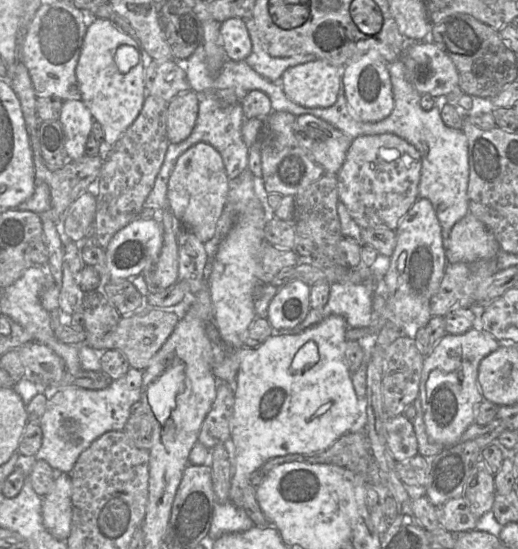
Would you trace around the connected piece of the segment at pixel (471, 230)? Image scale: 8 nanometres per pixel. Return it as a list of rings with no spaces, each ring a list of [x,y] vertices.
[[[470,213],[453,226],[446,242],[447,263],[491,260],[500,250],[492,232]]]

